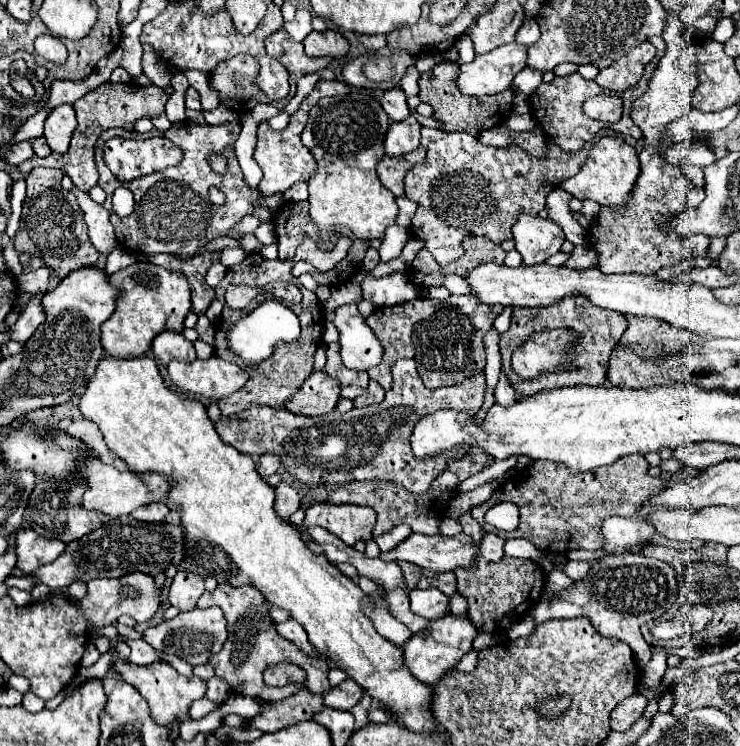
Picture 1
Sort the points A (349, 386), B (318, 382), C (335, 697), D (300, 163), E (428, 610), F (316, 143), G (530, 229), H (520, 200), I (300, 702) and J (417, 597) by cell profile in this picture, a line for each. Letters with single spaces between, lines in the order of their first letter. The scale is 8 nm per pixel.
A
B
C
D
E J
F
G
H
I

